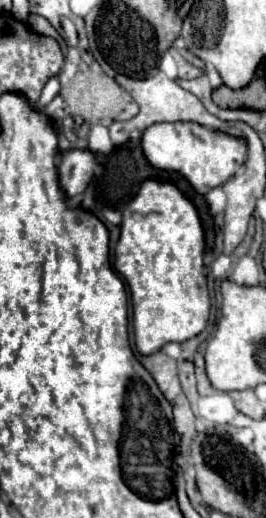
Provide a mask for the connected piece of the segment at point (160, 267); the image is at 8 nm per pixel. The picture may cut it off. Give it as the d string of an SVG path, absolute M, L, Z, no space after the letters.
M146 180L136 198L122 210L120 240L114 254L116 270L130 288L134 310L134 342L142 356L168 342L198 336L210 316L210 294L202 270L204 232L192 202L172 184Z

